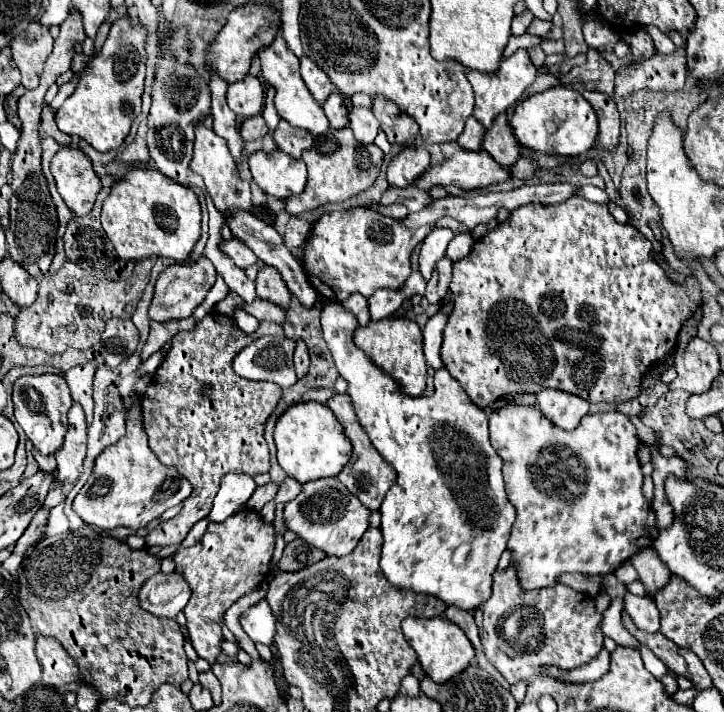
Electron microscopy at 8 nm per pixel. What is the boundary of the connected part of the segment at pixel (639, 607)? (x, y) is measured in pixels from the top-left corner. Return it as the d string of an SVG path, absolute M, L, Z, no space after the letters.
M625 596L625 610L635 626L643 632L659 632L659 610L653 600L641 596Z

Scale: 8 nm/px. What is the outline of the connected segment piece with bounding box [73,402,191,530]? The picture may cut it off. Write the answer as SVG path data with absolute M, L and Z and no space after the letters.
M135 402L127 414L127 432L115 444L107 446L95 460L93 474L73 500L73 510L91 526L111 530L117 526L143 528L165 510L181 504L191 494L191 484L175 466L163 464L147 444L141 422L141 402Z

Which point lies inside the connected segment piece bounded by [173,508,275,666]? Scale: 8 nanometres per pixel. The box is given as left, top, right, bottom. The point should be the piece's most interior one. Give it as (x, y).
(233, 557)

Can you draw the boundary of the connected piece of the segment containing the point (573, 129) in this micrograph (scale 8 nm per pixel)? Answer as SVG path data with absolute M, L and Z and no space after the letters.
M567 86L547 88L539 94L533 94L529 100L521 102L511 118L511 128L515 132L515 138L525 148L565 158L575 158L585 154L587 150L593 148L597 140L597 116L591 104L579 92Z

